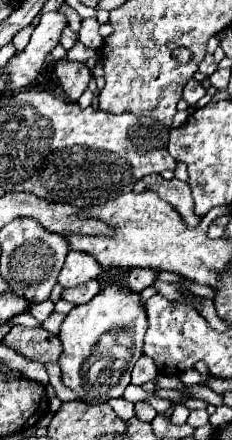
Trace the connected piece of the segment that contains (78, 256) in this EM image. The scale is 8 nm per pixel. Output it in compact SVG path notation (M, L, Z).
M69 252L63 264L63 270L59 274L59 284L63 288L73 288L79 286L87 280L93 280L101 274L101 266L91 254L83 252Z

